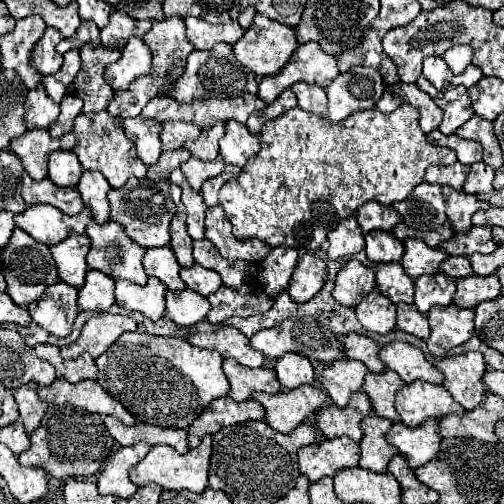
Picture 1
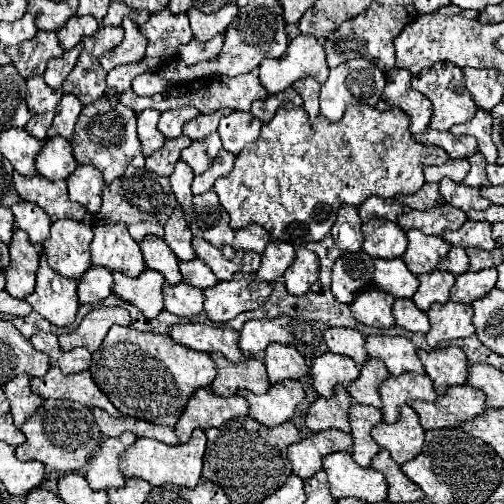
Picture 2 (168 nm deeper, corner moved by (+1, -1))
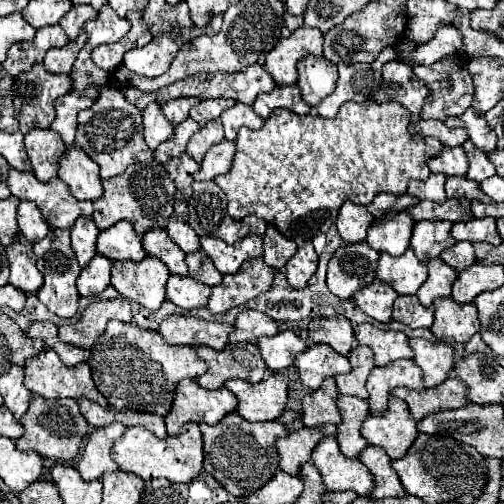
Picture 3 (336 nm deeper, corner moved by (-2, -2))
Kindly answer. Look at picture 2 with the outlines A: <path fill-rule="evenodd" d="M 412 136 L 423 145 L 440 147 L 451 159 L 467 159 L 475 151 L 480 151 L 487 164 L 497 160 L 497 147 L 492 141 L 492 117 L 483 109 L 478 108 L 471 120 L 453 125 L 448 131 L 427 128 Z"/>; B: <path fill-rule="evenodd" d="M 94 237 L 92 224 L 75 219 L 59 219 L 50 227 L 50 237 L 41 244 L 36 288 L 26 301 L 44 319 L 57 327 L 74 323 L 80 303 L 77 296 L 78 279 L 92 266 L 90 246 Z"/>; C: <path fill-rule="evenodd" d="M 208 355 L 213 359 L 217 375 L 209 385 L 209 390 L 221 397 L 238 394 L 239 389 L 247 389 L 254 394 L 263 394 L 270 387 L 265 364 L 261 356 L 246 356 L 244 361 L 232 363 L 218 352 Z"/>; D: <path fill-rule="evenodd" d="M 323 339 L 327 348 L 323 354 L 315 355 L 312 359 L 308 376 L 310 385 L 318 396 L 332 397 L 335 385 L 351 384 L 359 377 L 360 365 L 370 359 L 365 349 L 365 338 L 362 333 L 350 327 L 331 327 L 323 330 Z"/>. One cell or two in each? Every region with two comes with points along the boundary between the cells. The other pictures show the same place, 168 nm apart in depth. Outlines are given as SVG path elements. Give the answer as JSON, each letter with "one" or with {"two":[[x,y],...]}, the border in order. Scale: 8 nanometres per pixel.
{"A":{"two":[[448,131],[456,135],[470,134],[475,139],[478,150]]},"B":{"two":[[41,249],[47,256],[47,261],[58,272],[77,280]]},"C":"one","D":{"two":[[327,351],[344,354],[359,366]]}}

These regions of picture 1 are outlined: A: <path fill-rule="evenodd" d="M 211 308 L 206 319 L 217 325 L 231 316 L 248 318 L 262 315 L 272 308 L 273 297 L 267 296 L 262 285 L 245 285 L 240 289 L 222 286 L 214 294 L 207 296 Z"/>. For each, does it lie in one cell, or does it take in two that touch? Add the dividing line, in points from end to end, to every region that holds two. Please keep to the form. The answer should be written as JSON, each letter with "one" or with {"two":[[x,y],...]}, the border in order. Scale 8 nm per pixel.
{"A":"one"}

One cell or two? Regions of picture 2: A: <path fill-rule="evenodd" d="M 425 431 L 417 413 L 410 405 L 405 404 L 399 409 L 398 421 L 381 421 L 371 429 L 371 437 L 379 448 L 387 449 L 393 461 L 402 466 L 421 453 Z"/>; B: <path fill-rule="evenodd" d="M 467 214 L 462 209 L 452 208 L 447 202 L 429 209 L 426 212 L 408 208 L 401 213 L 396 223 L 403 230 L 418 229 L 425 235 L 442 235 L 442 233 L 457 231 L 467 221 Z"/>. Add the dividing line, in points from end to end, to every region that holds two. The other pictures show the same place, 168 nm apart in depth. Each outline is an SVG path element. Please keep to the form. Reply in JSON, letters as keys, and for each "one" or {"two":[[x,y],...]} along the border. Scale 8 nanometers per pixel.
{"A":"one","B":"one"}

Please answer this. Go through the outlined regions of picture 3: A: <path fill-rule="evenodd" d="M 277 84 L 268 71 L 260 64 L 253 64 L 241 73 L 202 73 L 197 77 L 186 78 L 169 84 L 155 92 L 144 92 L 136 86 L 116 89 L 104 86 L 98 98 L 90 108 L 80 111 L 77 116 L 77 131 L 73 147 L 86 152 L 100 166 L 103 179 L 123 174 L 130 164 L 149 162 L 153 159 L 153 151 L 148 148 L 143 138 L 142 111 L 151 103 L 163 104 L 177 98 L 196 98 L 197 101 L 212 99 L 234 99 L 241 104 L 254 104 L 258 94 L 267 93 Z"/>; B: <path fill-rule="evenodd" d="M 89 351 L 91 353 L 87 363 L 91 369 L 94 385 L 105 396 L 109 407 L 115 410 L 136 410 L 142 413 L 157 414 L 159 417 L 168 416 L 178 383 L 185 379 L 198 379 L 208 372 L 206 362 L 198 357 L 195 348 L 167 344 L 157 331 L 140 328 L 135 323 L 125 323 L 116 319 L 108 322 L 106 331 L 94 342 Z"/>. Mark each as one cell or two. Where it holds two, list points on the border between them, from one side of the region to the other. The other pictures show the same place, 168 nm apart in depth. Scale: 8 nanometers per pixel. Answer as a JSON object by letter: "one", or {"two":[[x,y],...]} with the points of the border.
{"A":{"two":[[122,89],[121,93],[123,96],[141,111]]},"B":"one"}

